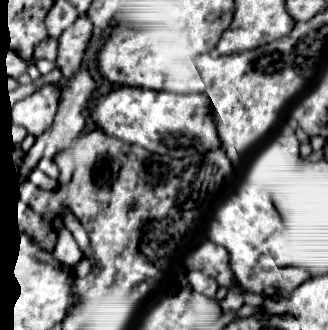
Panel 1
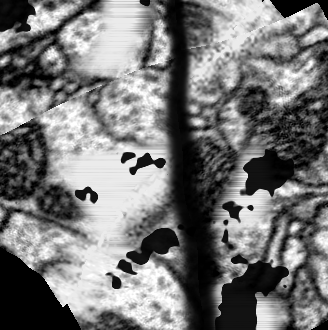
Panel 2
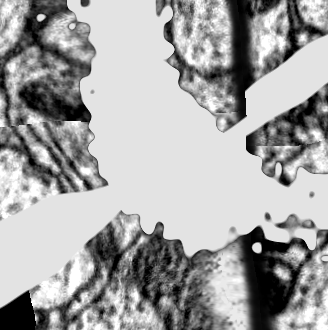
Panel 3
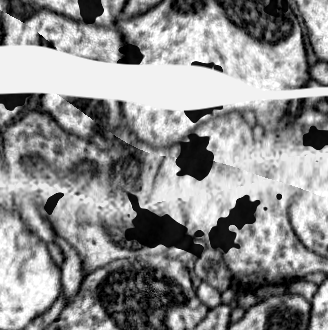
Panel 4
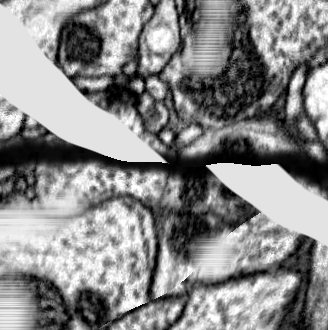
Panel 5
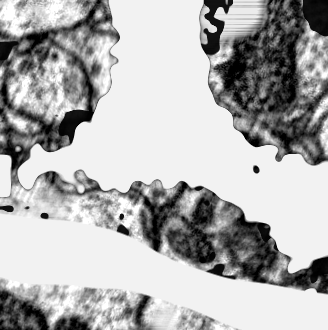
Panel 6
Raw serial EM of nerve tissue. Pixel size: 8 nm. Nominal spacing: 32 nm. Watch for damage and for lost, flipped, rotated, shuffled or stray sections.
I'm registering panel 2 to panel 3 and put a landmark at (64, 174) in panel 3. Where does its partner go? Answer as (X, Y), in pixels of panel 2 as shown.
(286, 233)

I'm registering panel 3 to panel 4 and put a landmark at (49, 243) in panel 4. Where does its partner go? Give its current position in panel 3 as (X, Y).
(63, 176)

